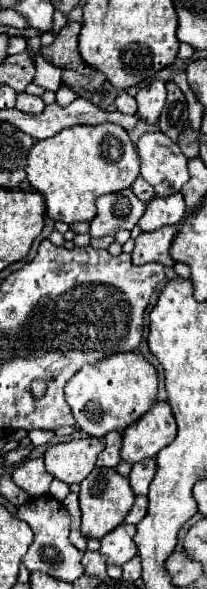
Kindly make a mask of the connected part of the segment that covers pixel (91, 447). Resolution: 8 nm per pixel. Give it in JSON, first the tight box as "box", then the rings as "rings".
{"box":[44,439,104,485],"rings":[[[72,439],[48,447],[44,453],[44,463],[56,479],[68,485],[82,483],[84,477],[94,469],[94,461],[102,449],[104,445],[100,439]]]}

